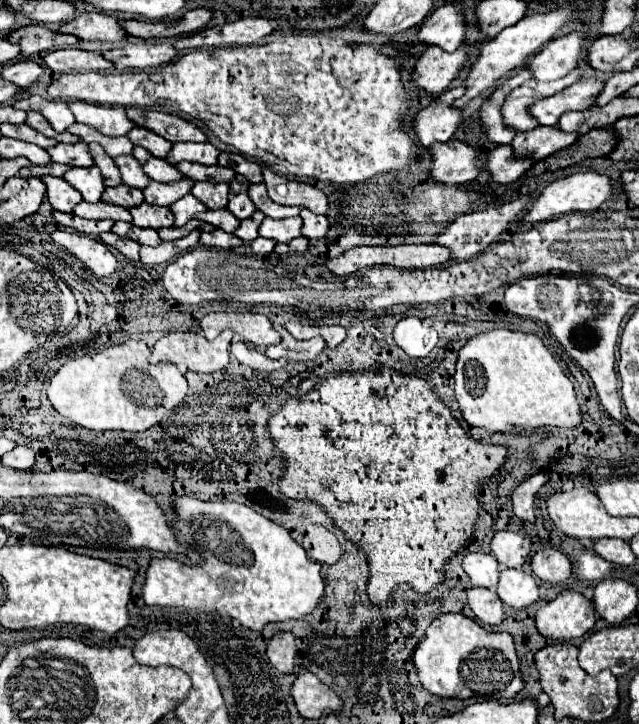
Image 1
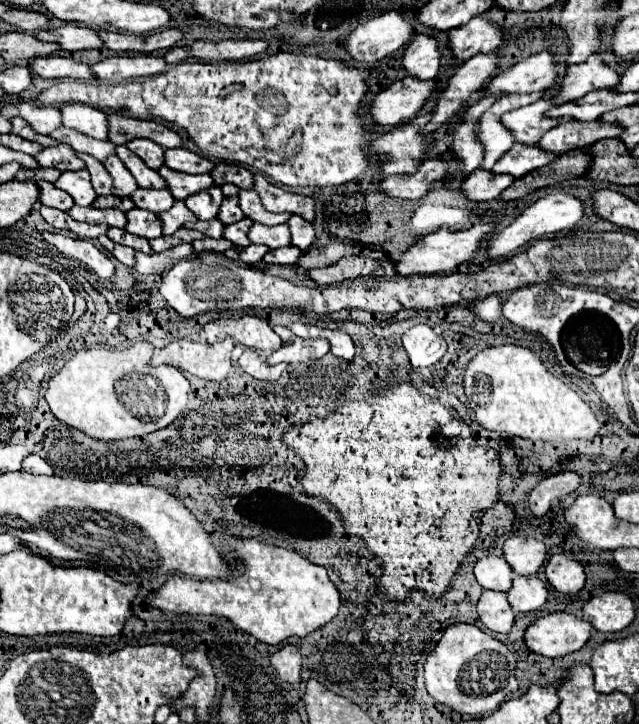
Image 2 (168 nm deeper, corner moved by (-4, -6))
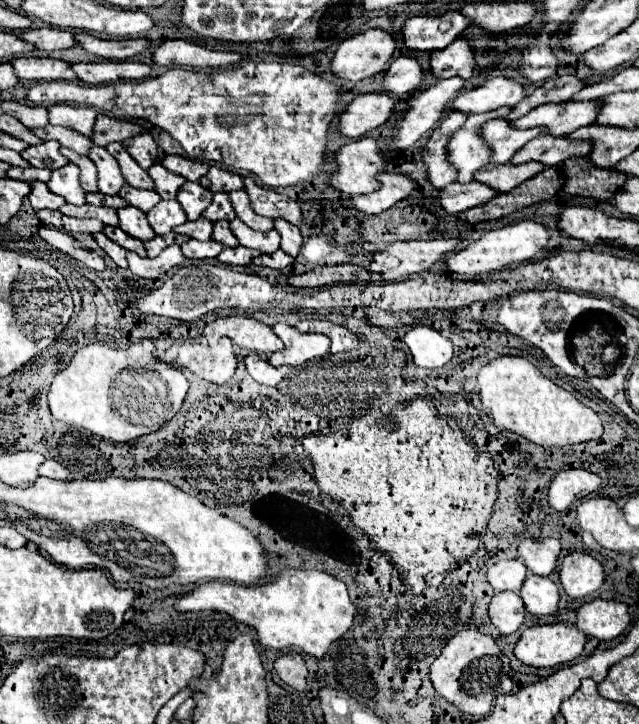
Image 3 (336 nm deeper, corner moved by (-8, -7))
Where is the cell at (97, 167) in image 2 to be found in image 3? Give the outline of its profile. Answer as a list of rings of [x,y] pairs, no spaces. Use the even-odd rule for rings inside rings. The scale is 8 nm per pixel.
[[[60,148],[62,156],[66,156],[70,162],[74,162],[78,168],[80,168],[80,182],[82,182],[82,188],[86,192],[96,192],[98,190],[98,170],[94,166],[94,162],[88,158],[88,156],[80,156],[68,148]]]

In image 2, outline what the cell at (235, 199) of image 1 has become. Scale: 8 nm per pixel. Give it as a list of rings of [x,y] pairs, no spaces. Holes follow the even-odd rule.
[[[230,183],[222,185],[222,189],[224,189],[224,203],[222,203],[220,211],[218,211],[218,219],[222,223],[226,223],[226,225],[244,219],[246,215],[244,215],[244,211],[238,205],[238,191],[240,189],[236,185],[230,185]]]

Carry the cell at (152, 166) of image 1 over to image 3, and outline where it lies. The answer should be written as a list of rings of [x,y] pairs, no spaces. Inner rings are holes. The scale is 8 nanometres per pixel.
[[[118,142],[118,144],[108,144],[106,150],[116,158],[118,166],[120,166],[120,172],[124,176],[124,180],[134,186],[134,188],[150,188],[152,190],[152,180],[148,180],[148,172],[142,170],[134,158],[124,150],[124,146]]]

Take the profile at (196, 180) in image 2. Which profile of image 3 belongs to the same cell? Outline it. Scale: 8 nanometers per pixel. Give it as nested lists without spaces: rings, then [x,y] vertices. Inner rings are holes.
[[[154,164],[150,170],[148,170],[150,178],[154,180],[154,190],[166,198],[166,200],[172,200],[176,198],[176,192],[180,190],[180,184],[184,184],[186,180],[180,180],[180,176],[168,172],[164,166],[160,164]]]

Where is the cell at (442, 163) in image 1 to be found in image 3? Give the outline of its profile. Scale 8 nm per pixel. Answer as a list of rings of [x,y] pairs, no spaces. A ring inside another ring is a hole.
[[[378,174],[376,180],[380,182],[380,188],[372,194],[362,194],[362,196],[352,196],[352,206],[358,212],[364,214],[380,214],[388,208],[392,208],[396,202],[404,200],[412,190],[414,190],[414,182],[404,176],[404,174]]]

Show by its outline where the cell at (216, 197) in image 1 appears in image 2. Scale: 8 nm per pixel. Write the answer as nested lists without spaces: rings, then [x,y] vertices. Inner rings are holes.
[[[214,185],[208,191],[200,191],[196,195],[190,195],[186,199],[186,207],[192,209],[192,213],[198,215],[202,221],[206,221],[206,219],[216,219],[222,201],[224,201],[224,193],[220,187]]]

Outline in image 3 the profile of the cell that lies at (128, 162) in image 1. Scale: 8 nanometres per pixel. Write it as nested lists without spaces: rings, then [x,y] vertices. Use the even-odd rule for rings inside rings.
[[[94,146],[88,152],[88,158],[96,164],[98,168],[98,190],[102,194],[118,194],[118,190],[124,186],[124,178],[120,174],[118,162],[108,154],[106,148]]]

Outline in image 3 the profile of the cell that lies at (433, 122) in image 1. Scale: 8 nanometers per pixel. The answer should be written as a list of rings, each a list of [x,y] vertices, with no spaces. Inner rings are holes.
[[[360,138],[336,152],[336,170],[332,170],[328,184],[334,190],[354,194],[368,194],[378,188],[376,174],[388,166],[386,156],[380,152],[374,138]]]

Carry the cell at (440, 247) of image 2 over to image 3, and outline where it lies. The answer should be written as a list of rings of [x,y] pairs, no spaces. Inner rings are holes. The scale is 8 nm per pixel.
[[[438,238],[438,240],[410,240],[394,242],[384,250],[376,252],[370,262],[370,272],[378,272],[384,282],[398,282],[412,274],[426,272],[436,262],[456,248],[460,240]]]

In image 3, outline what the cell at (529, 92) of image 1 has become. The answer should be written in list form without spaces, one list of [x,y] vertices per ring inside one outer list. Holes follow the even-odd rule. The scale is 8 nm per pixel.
[[[498,108],[496,112],[486,112],[486,114],[472,114],[464,122],[460,130],[456,130],[448,144],[446,144],[446,154],[448,162],[456,168],[458,176],[456,182],[466,184],[472,180],[472,172],[476,168],[482,168],[488,164],[488,146],[480,140],[480,124],[492,120],[492,118],[504,118],[510,112],[510,108]]]

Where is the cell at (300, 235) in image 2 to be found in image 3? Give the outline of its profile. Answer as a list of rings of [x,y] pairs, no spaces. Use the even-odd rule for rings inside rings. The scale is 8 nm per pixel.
[[[274,220],[274,230],[278,230],[282,236],[280,250],[284,250],[290,256],[296,256],[302,246],[302,234],[300,234],[298,226],[288,224],[286,220]]]

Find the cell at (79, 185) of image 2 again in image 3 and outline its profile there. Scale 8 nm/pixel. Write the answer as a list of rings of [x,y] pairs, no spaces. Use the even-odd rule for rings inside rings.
[[[66,164],[58,170],[52,172],[50,180],[46,182],[48,190],[62,196],[68,204],[84,204],[84,190],[80,186],[80,180],[78,180],[78,166],[76,164]]]

